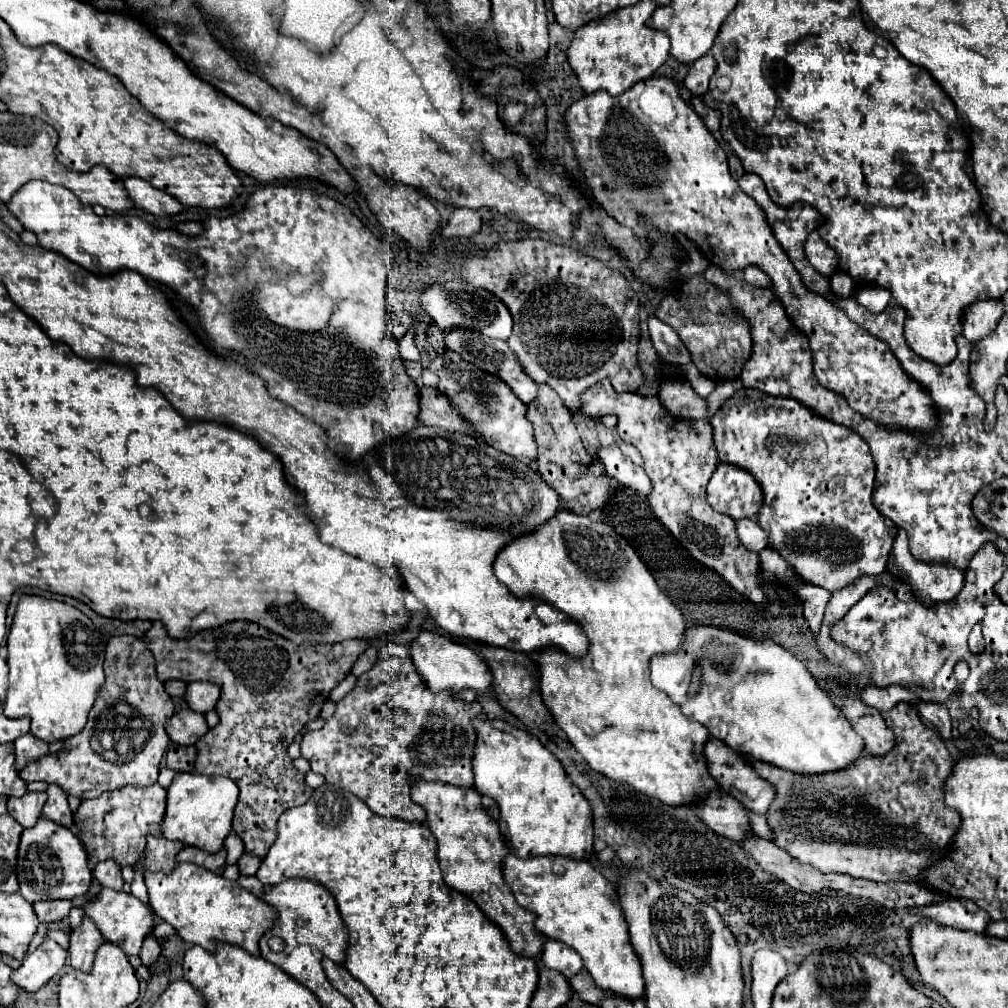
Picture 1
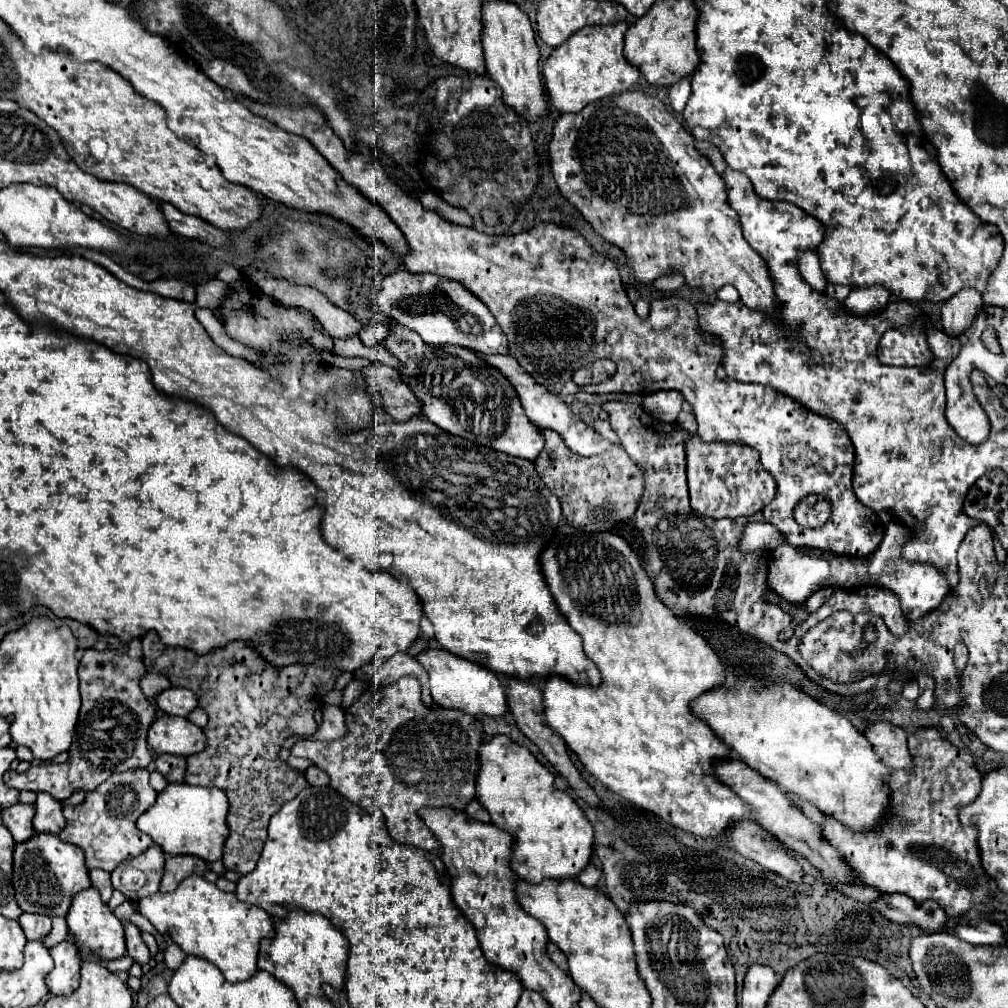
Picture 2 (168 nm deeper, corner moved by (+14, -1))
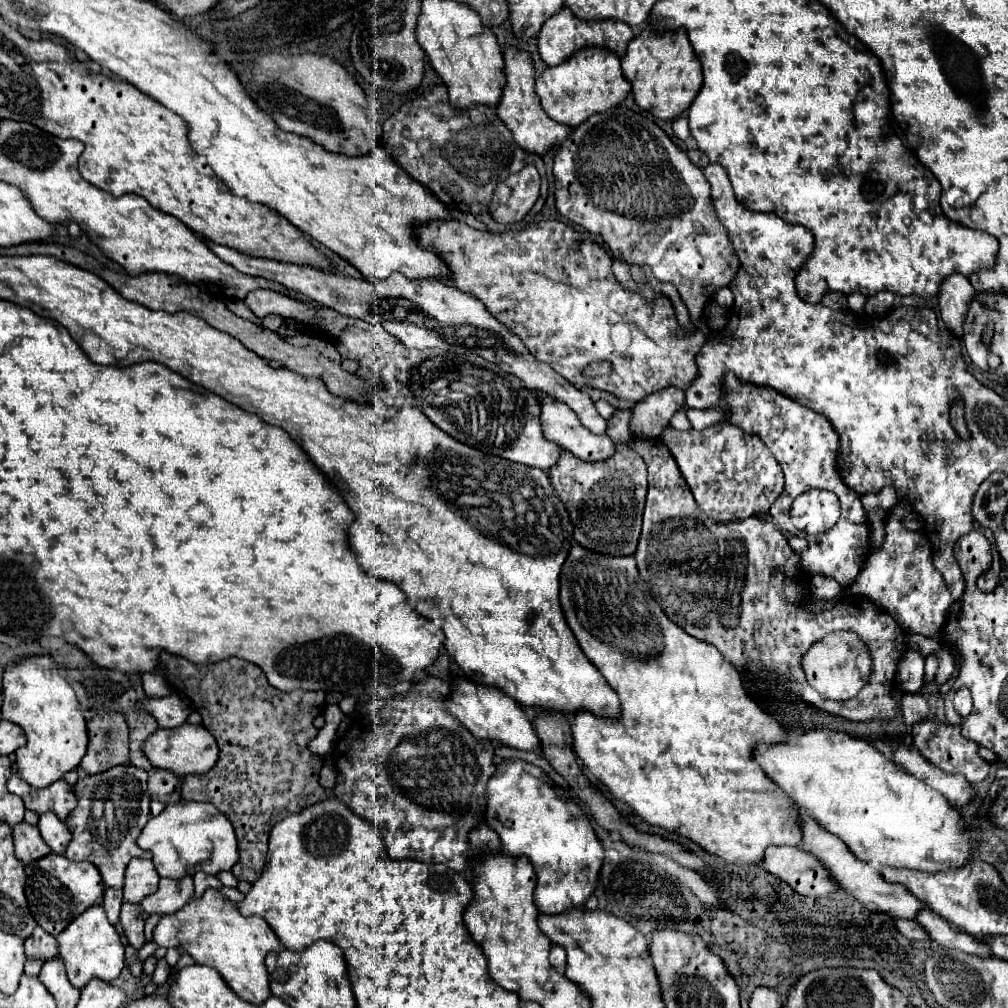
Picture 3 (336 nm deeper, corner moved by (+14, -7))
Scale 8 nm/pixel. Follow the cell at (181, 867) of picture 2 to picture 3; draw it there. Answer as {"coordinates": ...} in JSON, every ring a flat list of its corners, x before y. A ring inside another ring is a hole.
{"coordinates":[[190,876,172,880,172,878,160,878,160,888,156,894,142,900,142,908,146,914,172,914,180,910,192,896,192,882]]}

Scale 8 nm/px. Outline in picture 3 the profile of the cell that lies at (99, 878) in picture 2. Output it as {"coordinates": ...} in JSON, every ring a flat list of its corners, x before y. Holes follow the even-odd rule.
{"coordinates":[[108,888,104,890,104,902,102,908,106,910,106,916,112,924,118,922,118,914,120,914,120,906,122,906,122,890,116,888]]}

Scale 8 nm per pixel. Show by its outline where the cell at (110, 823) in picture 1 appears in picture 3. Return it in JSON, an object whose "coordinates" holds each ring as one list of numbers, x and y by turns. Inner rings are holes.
{"coordinates":[[116,766,104,774,96,774,96,776,84,776,80,778,78,786,76,786,76,796,78,796,78,806,68,814,66,818,66,826,72,832,72,842,68,844,64,856,68,856,70,860,88,860,92,862,100,874,106,886,112,888,122,888,124,884,124,872,128,862,134,856,140,858,152,858,152,852,142,850,136,844,136,838,140,834,140,830,144,828,144,824,150,818,150,796,148,796,148,772,140,770,136,766]]}

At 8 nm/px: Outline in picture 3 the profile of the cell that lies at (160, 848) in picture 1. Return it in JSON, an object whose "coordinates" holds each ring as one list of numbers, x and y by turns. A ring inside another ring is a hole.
{"coordinates":[[130,860,124,882,124,902,140,904,142,898,154,894,158,888,158,872,152,860]]}

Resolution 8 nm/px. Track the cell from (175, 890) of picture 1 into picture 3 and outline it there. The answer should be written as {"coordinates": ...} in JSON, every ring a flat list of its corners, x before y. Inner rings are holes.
{"coordinates":[[208,888,200,898,192,896,190,902,178,912,162,916,154,928,154,942,164,948,180,946,196,960,196,964,216,968,226,984,240,998,252,1004,262,1004,270,996,268,974,264,966,266,954,272,950,284,950,284,944,278,940,264,918,256,914,242,916,236,904,214,888]]}

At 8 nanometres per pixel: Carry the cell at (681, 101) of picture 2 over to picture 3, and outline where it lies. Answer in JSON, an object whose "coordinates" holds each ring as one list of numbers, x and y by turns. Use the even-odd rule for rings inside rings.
{"coordinates":[[678,116,674,122,672,122,672,128,674,128,674,134,680,138,680,140,686,140,690,136,688,132,688,120,686,116]]}

